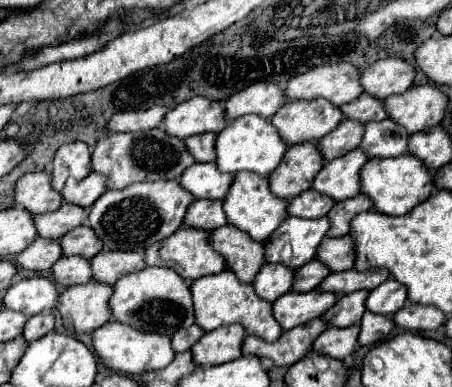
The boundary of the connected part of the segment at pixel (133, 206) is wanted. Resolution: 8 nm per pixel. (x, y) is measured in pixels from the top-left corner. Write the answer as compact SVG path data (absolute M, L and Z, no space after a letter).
M179 180L137 182L123 190L107 190L89 212L89 222L95 234L103 240L105 250L143 252L147 246L165 240L183 226L185 212L195 198L181 188Z

